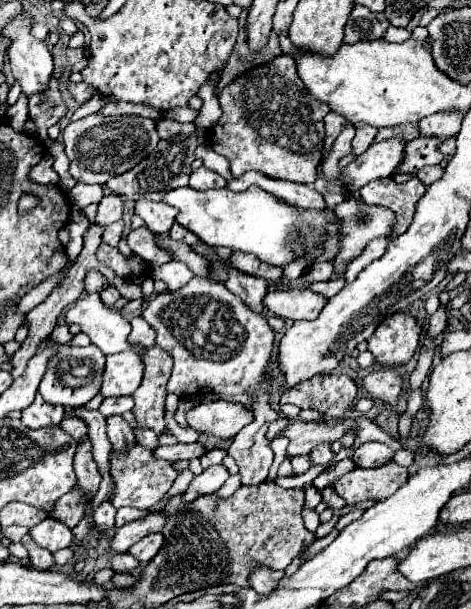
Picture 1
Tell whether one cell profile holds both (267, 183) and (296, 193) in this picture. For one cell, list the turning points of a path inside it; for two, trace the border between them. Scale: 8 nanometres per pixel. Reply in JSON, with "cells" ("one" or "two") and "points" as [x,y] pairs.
{"cells":"one","points":[[282,190]]}

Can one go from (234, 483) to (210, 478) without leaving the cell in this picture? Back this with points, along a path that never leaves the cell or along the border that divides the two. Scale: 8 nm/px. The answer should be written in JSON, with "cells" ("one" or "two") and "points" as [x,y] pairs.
{"cells":"two","points":[[215,494],[215,491],[218,491],[223,486],[223,483],[225,483],[225,481],[227,481],[227,479],[230,476]]}

